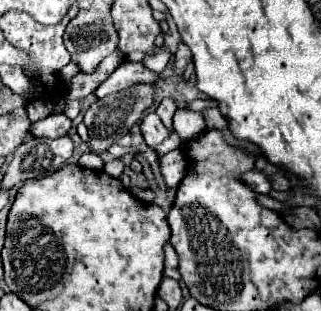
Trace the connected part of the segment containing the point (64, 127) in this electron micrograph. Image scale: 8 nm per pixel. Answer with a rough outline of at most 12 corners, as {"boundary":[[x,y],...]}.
{"boundary":[[52,114],[30,124],[34,138],[60,138],[70,130],[70,118]]}

